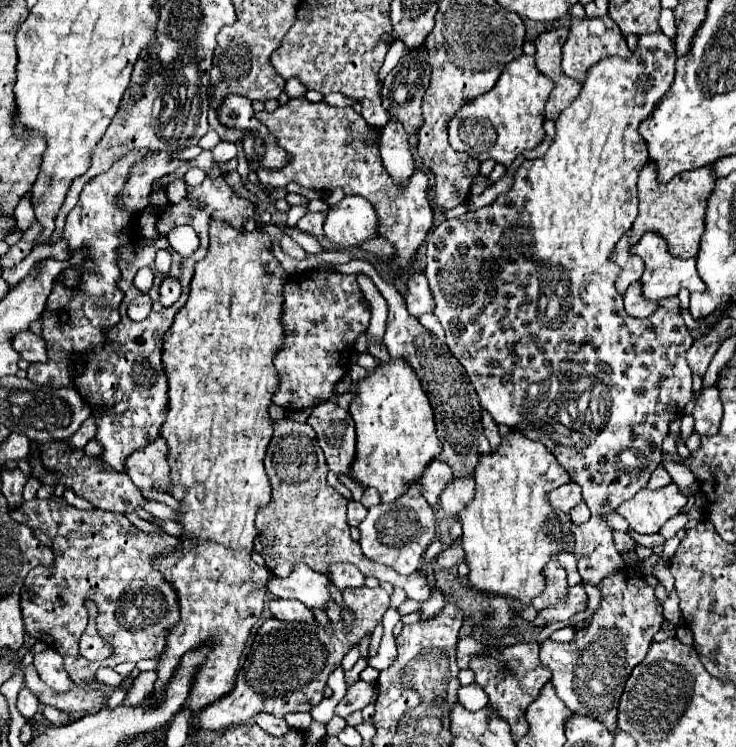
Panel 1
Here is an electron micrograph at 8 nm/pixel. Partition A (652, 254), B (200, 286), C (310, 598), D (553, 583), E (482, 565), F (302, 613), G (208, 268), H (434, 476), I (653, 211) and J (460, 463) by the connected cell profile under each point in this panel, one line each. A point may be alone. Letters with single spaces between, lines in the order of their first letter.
A
B G
C
D
E
F
H
I
J

